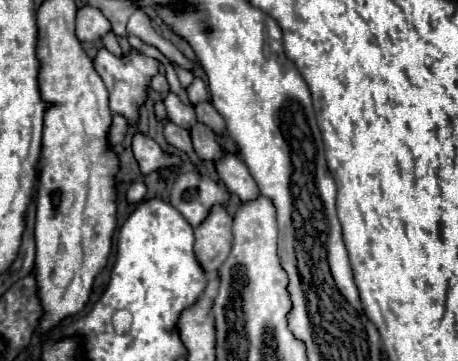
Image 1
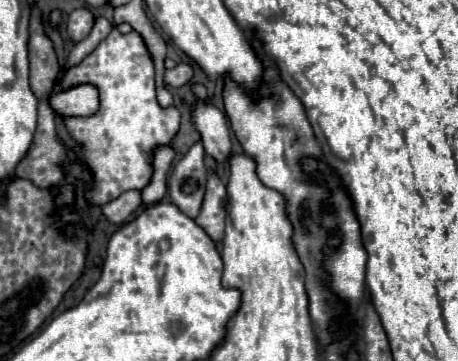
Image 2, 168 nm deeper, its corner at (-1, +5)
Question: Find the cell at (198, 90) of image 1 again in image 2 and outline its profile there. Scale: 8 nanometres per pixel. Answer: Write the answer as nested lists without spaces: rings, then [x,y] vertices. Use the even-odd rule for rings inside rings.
[[[180,63],[174,69],[164,71],[164,81],[166,81],[166,85],[172,85],[172,87],[180,87],[184,83],[190,83],[190,79],[192,79],[192,67],[186,63]]]

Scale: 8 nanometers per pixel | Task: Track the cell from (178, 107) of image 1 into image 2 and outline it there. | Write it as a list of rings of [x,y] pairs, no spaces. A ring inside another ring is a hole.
[[[196,143],[176,163],[168,181],[168,191],[170,191],[172,203],[188,217],[194,219],[202,207],[204,189],[206,189],[204,147],[202,143]]]

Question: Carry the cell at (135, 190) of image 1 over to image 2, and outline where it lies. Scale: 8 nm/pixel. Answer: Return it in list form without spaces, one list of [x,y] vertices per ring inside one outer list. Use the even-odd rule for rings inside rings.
[[[126,191],[124,195],[120,195],[120,199],[106,203],[102,207],[102,213],[110,223],[118,225],[118,223],[124,223],[140,205],[142,205],[140,203],[140,191]]]

